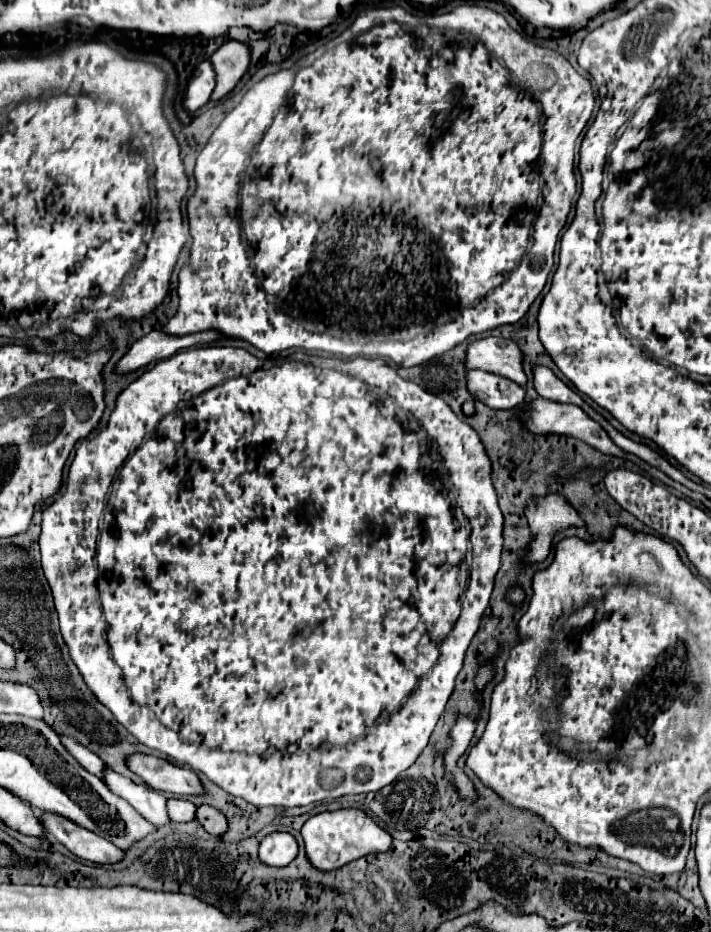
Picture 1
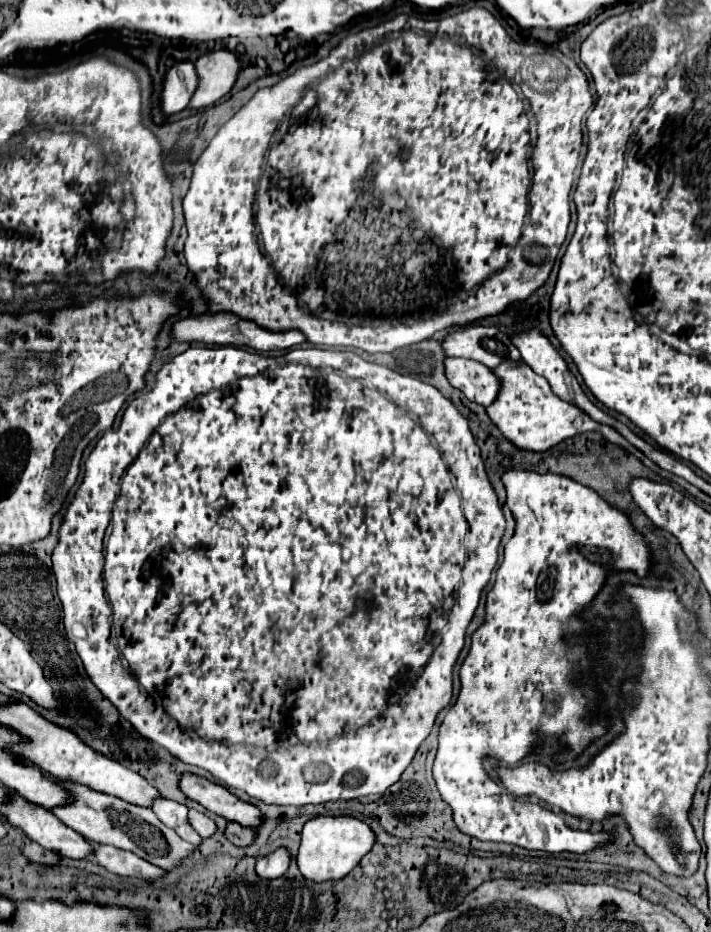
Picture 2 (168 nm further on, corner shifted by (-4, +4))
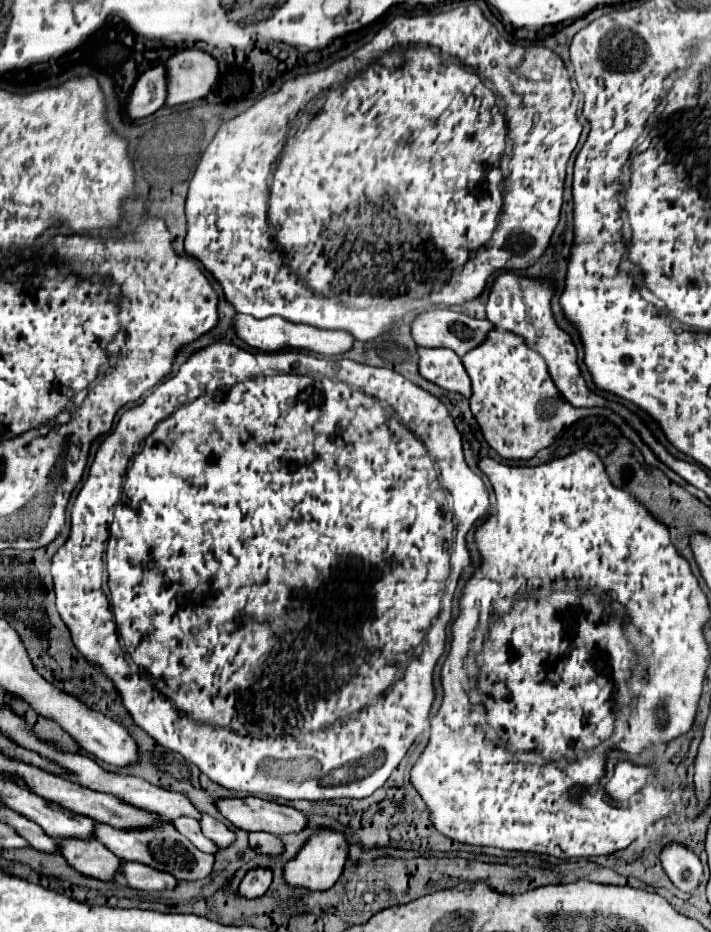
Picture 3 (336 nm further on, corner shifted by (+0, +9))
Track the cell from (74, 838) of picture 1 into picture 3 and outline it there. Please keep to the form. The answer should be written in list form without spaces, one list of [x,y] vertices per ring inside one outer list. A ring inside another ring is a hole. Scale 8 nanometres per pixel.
[[[122,861],[120,873],[126,877],[128,885],[134,889],[162,891],[162,889],[172,889],[176,885],[176,879],[170,873],[158,871],[138,861]]]

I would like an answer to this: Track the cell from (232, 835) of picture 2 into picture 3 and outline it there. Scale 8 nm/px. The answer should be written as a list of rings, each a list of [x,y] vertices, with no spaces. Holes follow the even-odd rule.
[[[248,833],[248,839],[250,839],[250,847],[256,853],[264,853],[264,855],[278,855],[278,853],[282,853],[282,841],[276,839],[274,835]]]

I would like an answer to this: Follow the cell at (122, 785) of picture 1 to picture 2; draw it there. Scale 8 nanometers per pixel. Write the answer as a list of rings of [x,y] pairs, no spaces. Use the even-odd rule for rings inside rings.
[[[158,798],[154,802],[152,810],[180,838],[184,838],[186,842],[190,842],[194,846],[202,844],[202,838],[194,832],[194,828],[188,822],[188,806],[186,804],[180,804],[180,802],[174,802],[174,800],[168,800],[168,798]]]

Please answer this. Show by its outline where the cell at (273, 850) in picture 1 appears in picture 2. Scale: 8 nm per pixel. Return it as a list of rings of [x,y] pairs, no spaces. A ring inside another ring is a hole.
[[[278,848],[276,852],[264,856],[256,862],[256,874],[260,874],[260,878],[268,878],[268,880],[280,878],[286,874],[288,866],[290,866],[288,852],[284,848]]]

